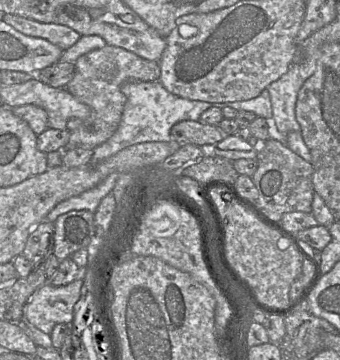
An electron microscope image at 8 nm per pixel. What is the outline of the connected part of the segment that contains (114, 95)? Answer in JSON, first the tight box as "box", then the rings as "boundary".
{"box":[65,44,161,148],"boundary":[[[108,44],[81,55],[74,65],[74,77],[65,88],[74,98],[86,104],[91,114],[78,128],[70,131],[67,148],[96,148],[109,140],[120,125],[127,100],[121,86],[127,81],[158,81],[161,75],[158,61],[144,59]]]}

